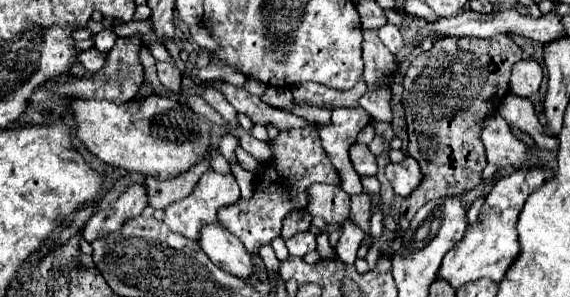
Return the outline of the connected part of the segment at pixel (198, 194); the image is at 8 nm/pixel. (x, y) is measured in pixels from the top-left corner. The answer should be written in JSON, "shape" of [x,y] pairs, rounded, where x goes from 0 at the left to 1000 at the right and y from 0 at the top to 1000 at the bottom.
{"shape":[[[365,576],[354,589],[354,603],[347,609],[344,636],[337,643],[337,657],[330,657],[326,670],[319,677],[309,677],[302,684],[291,710],[288,710],[288,751],[298,778],[305,785],[316,785],[337,811],[347,811],[347,778],[358,751],[382,751],[382,731],[379,731],[379,710],[389,697],[389,690],[407,690],[421,670],[421,636],[418,636],[418,616],[411,603],[407,582],[379,582],[379,576]]]}

